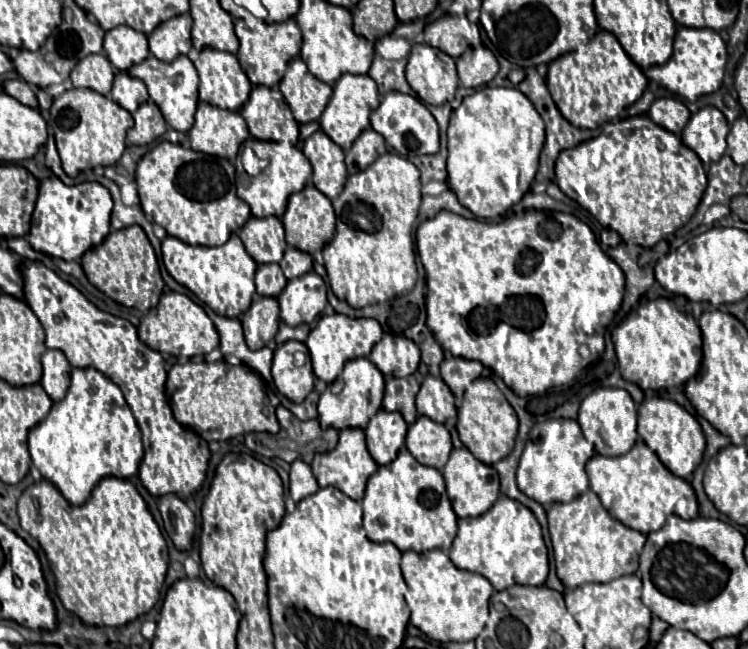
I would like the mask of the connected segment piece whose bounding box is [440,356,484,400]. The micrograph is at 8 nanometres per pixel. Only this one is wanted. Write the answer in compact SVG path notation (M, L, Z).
M446 356L444 362L440 364L440 376L444 378L444 382L448 382L450 390L456 394L456 400L460 400L466 386L480 376L482 368L484 366L476 360Z

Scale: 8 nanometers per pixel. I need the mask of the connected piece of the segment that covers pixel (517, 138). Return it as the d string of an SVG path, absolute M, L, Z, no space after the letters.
M484 86L484 88L476 90L472 96L466 96L462 100L460 108L452 112L450 126L448 126L448 186L460 198L460 204L466 206L468 210L472 210L476 218L495 220L498 216L503 216L514 204L518 204L522 200L522 196L530 190L530 184L532 184L534 174L538 170L538 156L540 156L542 146L544 146L544 122L542 122L540 114L536 114L536 108L532 106L532 102L528 102L528 98L520 90L516 90L516 88Z

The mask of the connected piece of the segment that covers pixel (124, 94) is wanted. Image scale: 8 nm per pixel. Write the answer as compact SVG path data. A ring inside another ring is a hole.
M118 72L112 86L112 100L128 112L136 112L136 108L148 100L146 84L128 72Z

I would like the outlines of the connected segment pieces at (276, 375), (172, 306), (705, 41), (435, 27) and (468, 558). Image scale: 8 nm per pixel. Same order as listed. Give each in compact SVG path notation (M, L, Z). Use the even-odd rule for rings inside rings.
M290 340L274 352L272 378L274 378L276 388L286 398L300 404L314 390L314 372L312 372L310 360L302 368L294 366L294 354L296 352L308 352L306 344Z
M164 292L160 296L160 302L156 308L152 308L138 326L140 340L150 346L152 350L158 350L162 354L174 354L174 356L200 356L208 354L220 344L220 334L212 320L208 318L206 310L192 302L186 294L178 292Z
M680 26L676 36L674 36L674 54L672 54L672 58L662 66L648 68L644 74L650 80L656 80L658 84L668 88L670 92L694 102L698 96L712 94L720 88L727 58L727 45L720 38L718 32L714 32L712 28L686 28L686 26Z
M446 14L426 26L424 42L438 50L444 50L452 58L458 58L468 48L481 44L480 28L466 16Z
M504 494L486 514L458 520L458 534L448 554L458 568L482 574L496 590L506 590L512 584L542 586L548 576L548 548L536 516Z

